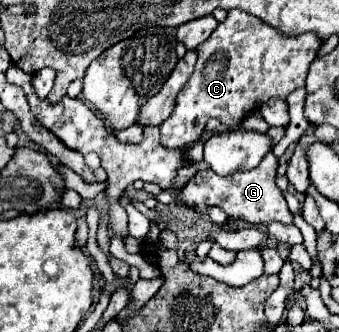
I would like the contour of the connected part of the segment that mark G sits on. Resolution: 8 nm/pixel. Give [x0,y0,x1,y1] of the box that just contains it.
[178,152,294,224]

